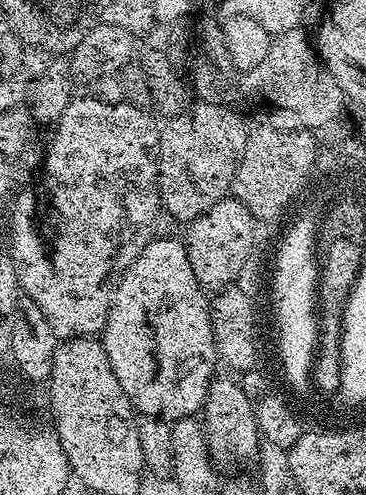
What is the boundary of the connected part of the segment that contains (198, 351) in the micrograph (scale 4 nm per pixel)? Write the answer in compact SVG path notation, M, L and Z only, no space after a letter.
M154 238L144 252L136 256L115 289L114 302L100 341L106 347L112 372L116 372L116 380L120 380L120 388L124 388L139 415L164 418L173 424L180 418L193 418L201 411L206 404L208 388L216 377L214 365L217 367L220 359L214 347L208 294L192 272L185 241Z

